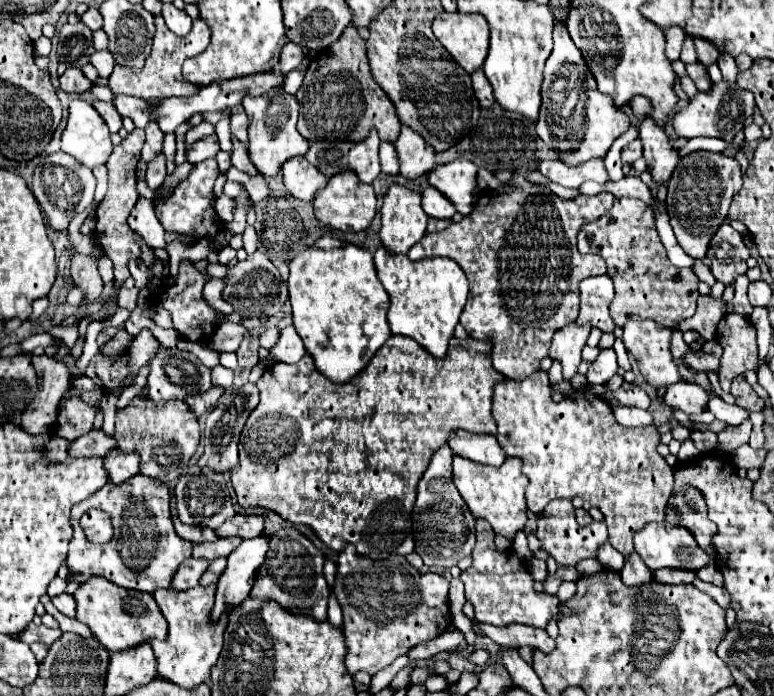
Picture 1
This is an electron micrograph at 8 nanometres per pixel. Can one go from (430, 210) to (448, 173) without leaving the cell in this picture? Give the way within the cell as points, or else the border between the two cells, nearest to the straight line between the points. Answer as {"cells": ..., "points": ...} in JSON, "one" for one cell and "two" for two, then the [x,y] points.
{"cells":"two","points":[[430,185],[439,190],[448,199],[448,203],[451,203],[452,207],[456,208],[456,211]]}

